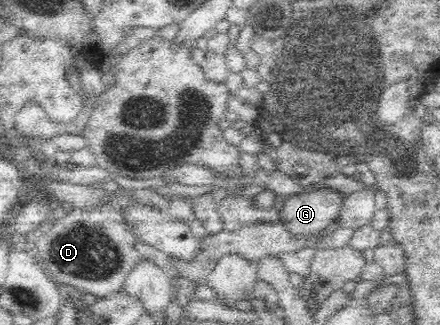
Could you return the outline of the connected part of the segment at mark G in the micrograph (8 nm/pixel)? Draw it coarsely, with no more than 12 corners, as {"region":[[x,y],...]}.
{"region":[[310,187],[287,196],[280,222],[316,235],[339,218],[344,195]]}

